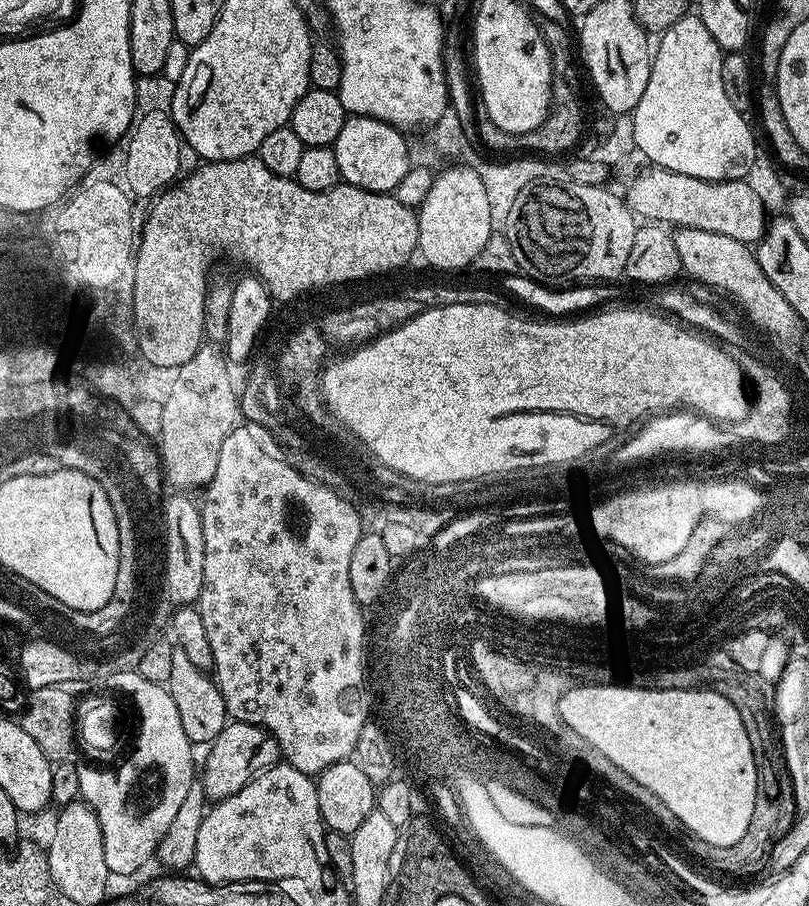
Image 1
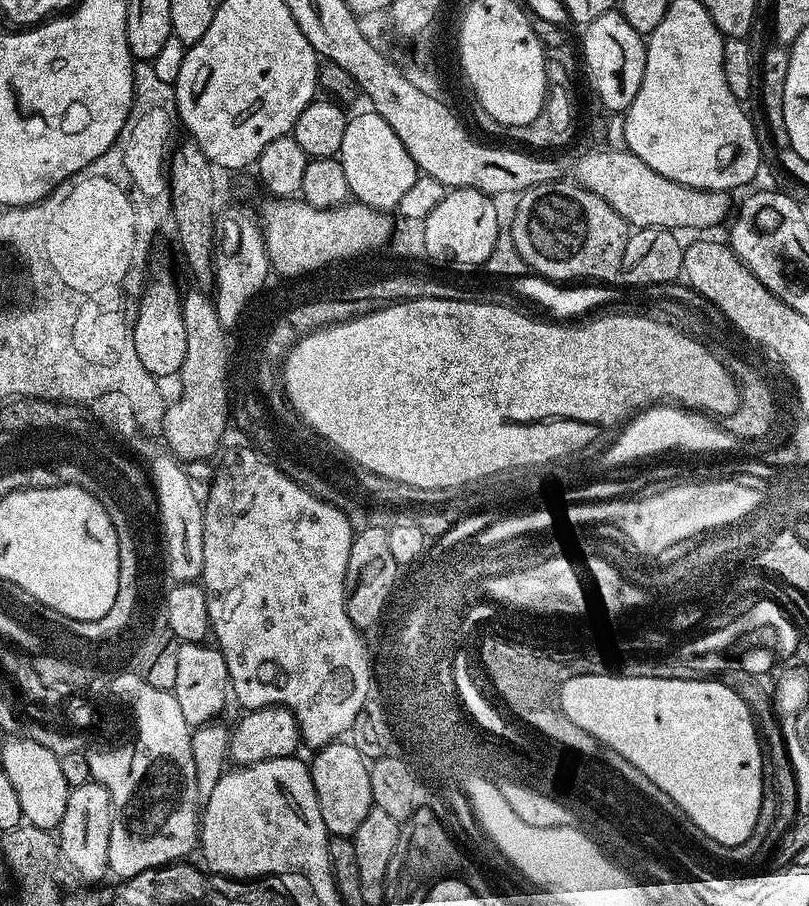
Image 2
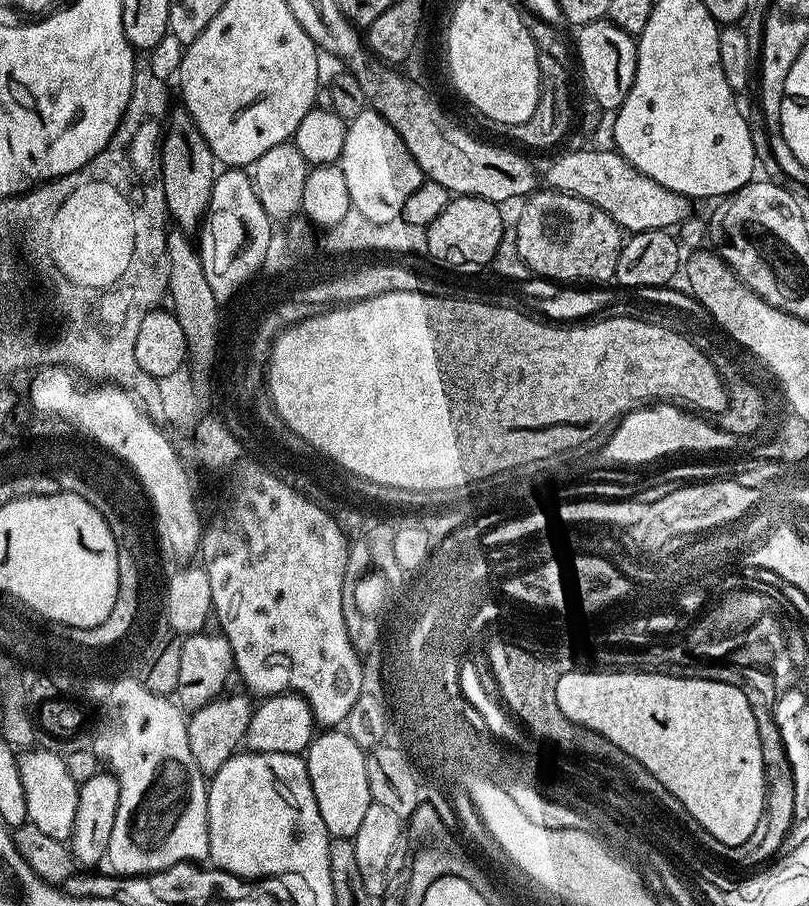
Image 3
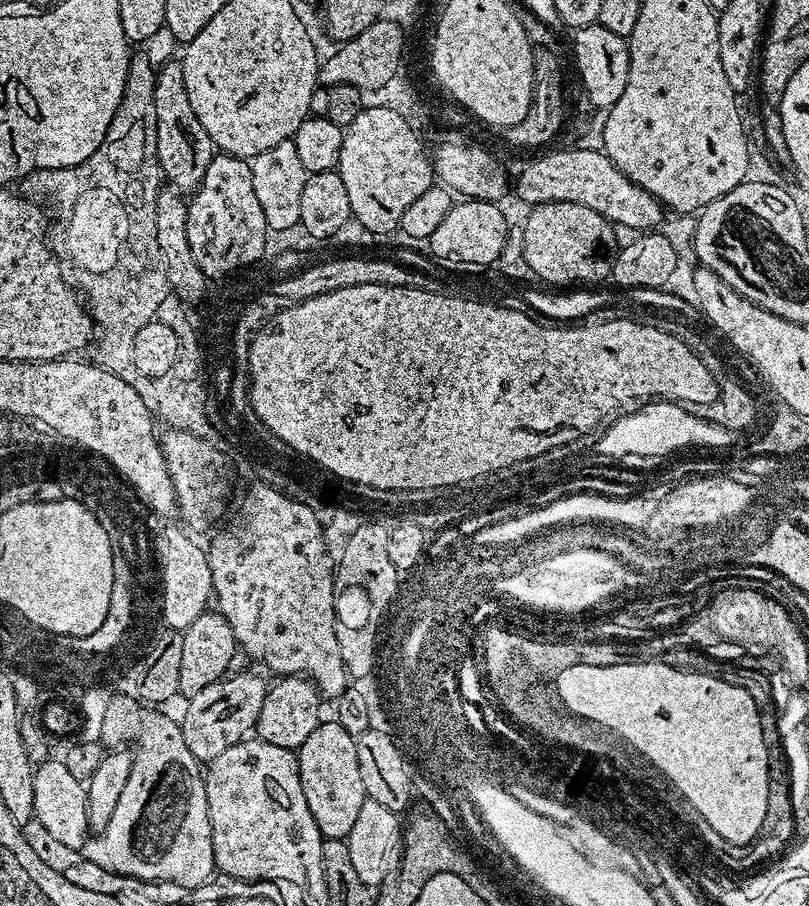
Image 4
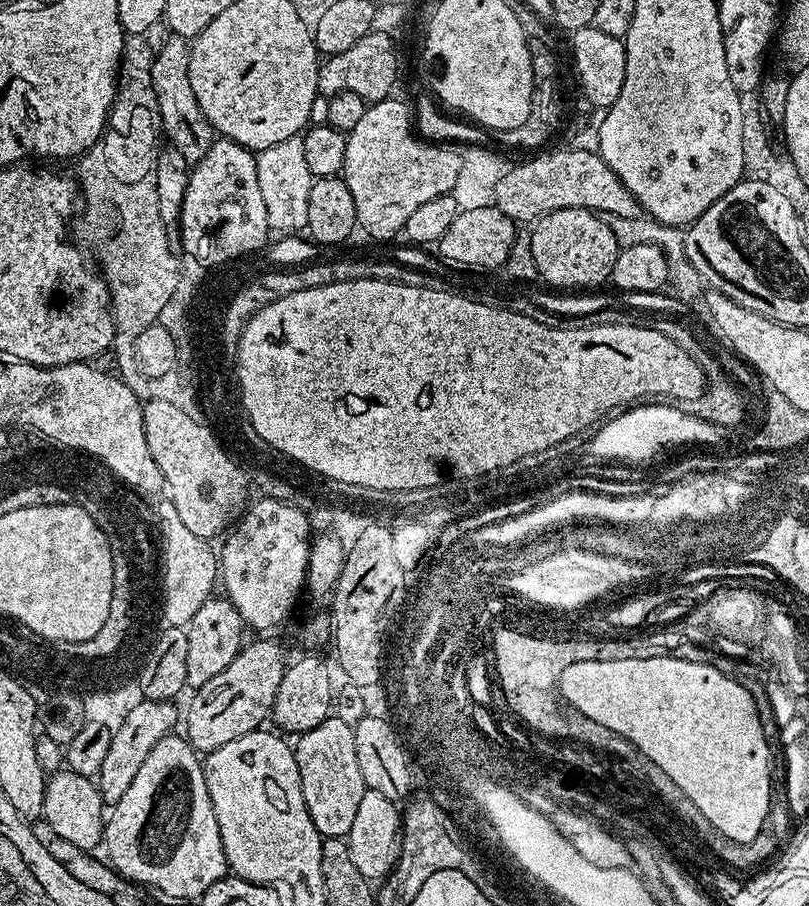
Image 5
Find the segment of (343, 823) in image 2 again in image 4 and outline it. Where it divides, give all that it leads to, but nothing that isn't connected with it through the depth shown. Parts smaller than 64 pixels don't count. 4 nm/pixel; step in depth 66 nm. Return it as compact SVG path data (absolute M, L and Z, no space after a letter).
M337 722L321 723L302 750L304 773L310 798L314 802L322 826L329 837L348 838L358 830L362 810L370 802L366 778L362 770L362 744L355 735L348 733Z

